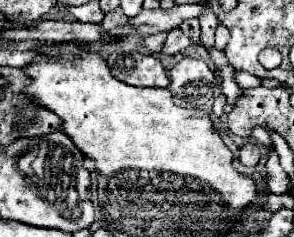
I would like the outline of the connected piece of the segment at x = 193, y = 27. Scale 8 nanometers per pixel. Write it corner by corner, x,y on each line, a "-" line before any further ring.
189,18
179,28
193,40
193,44
199,40
199,18

